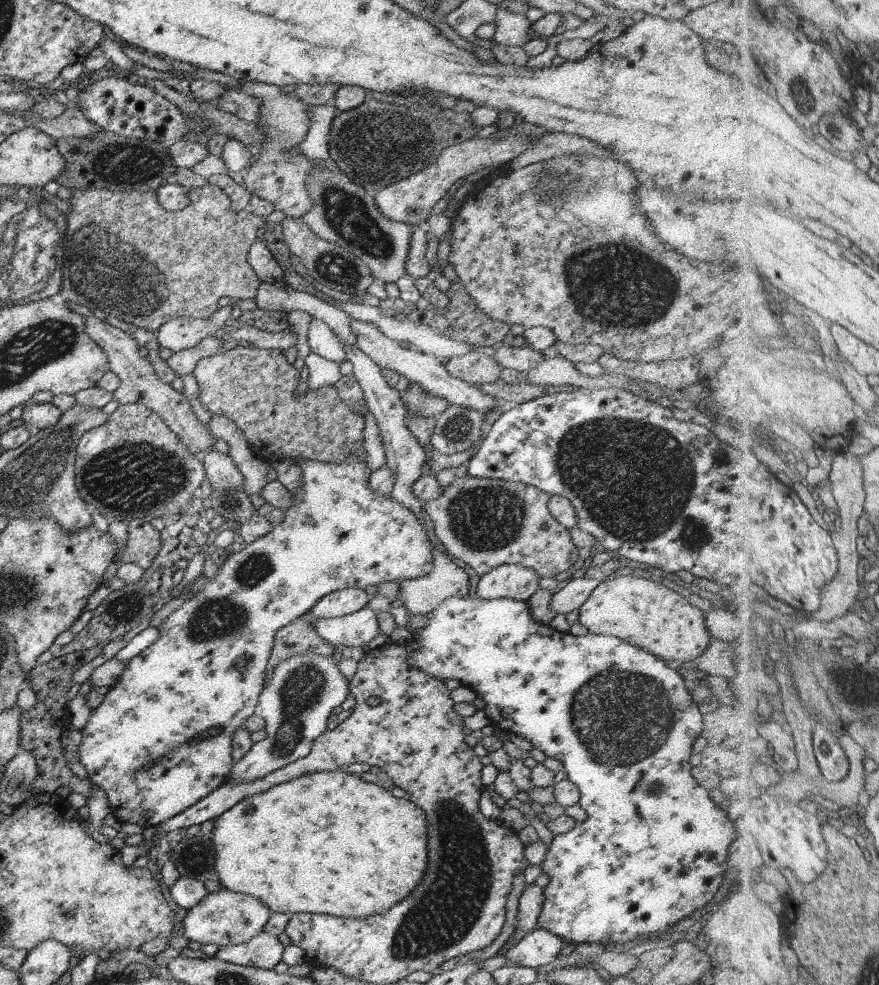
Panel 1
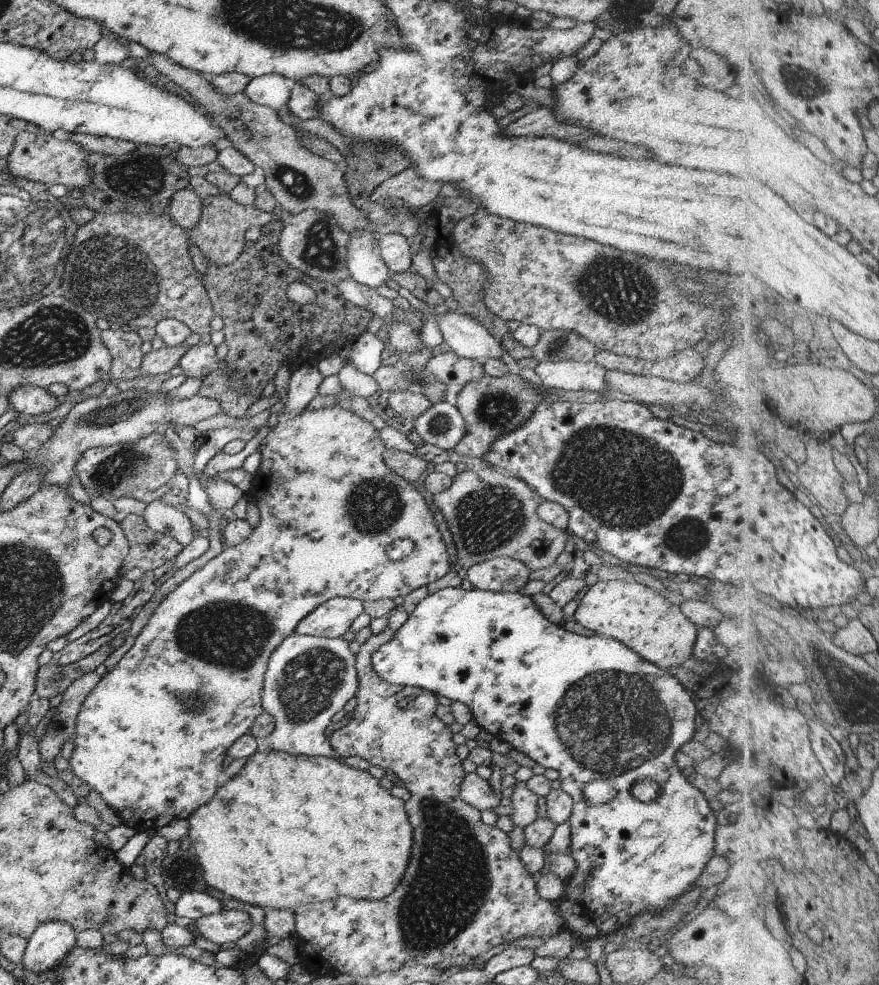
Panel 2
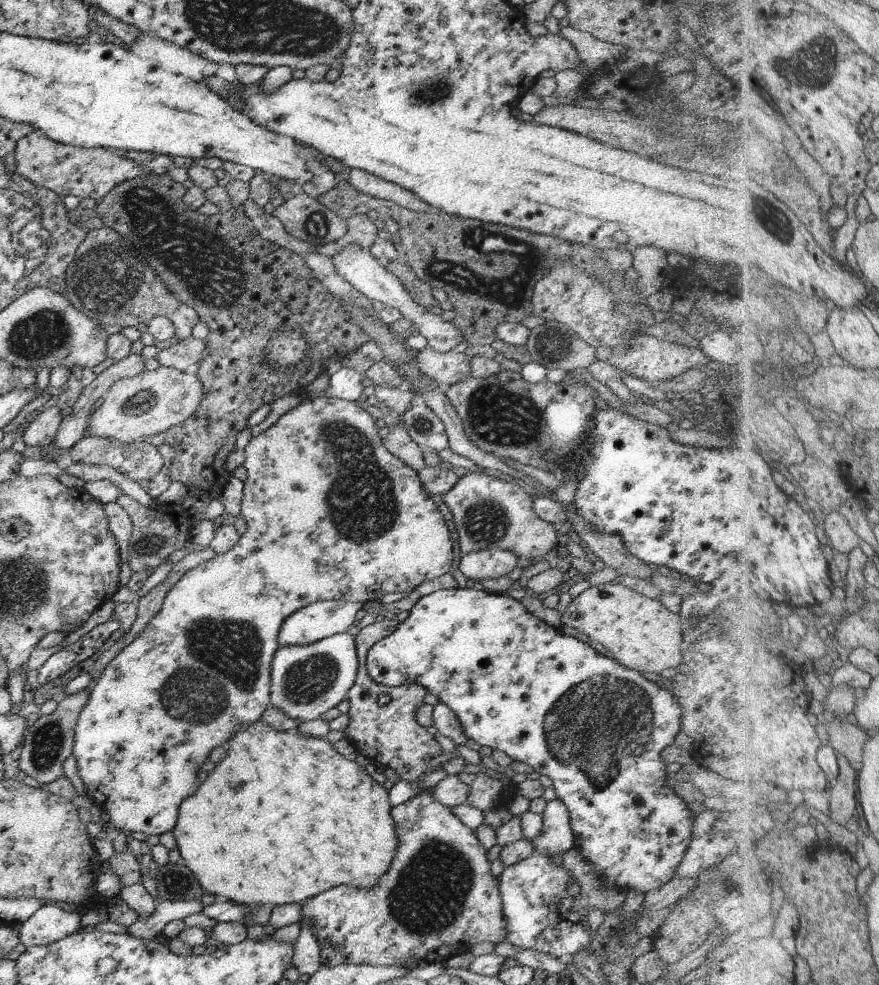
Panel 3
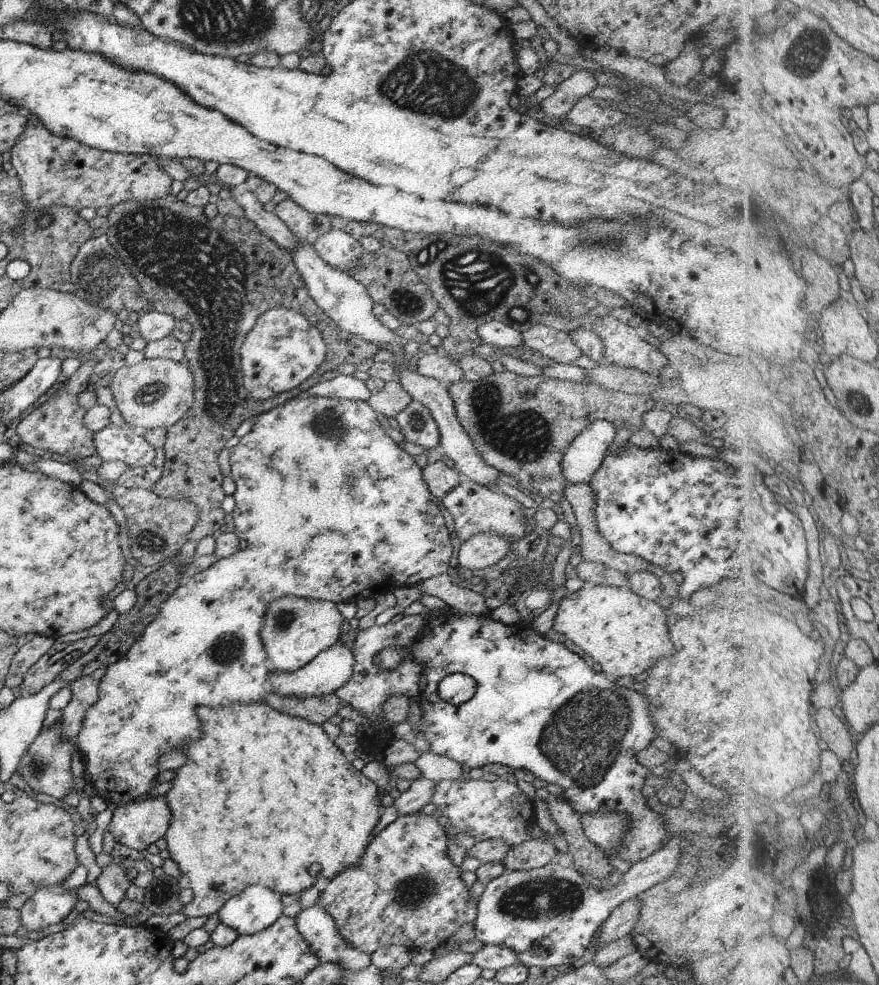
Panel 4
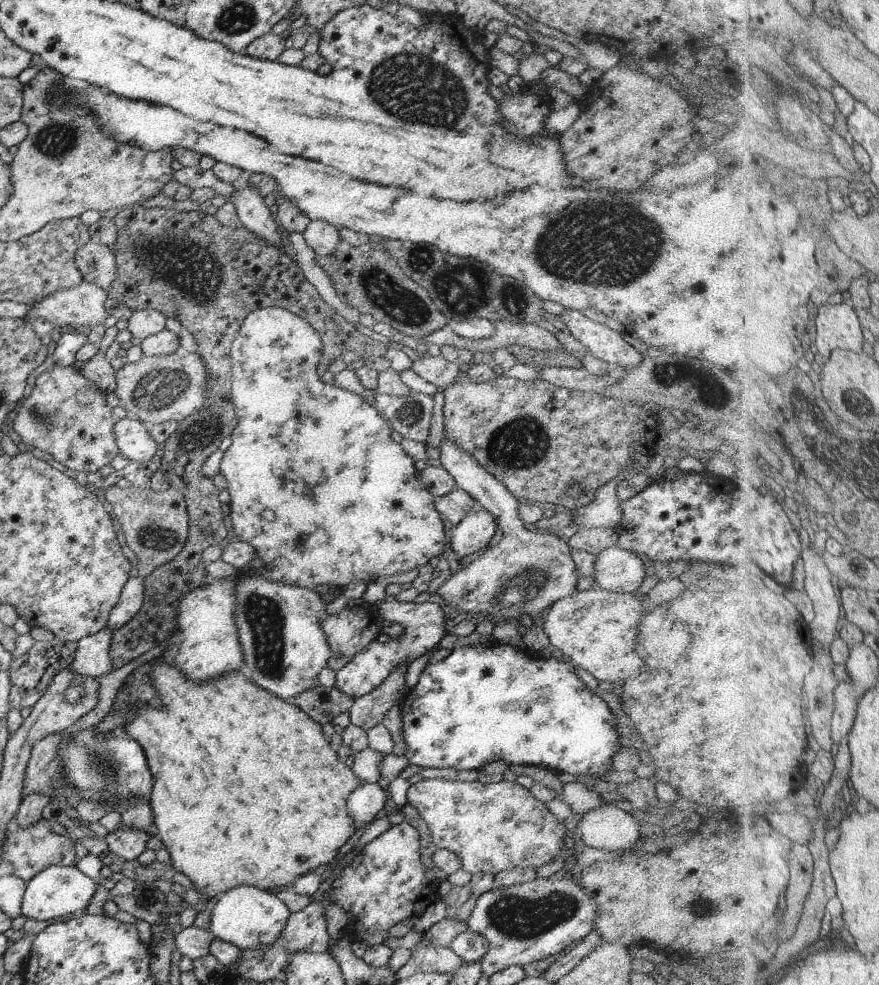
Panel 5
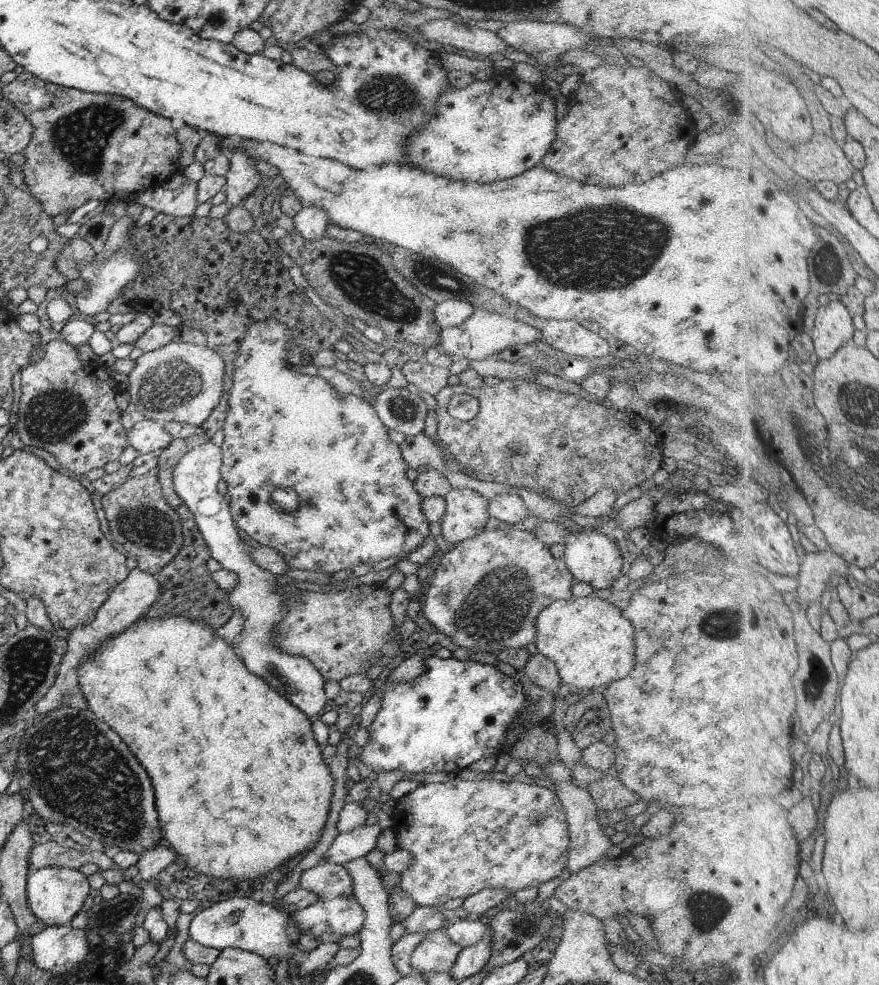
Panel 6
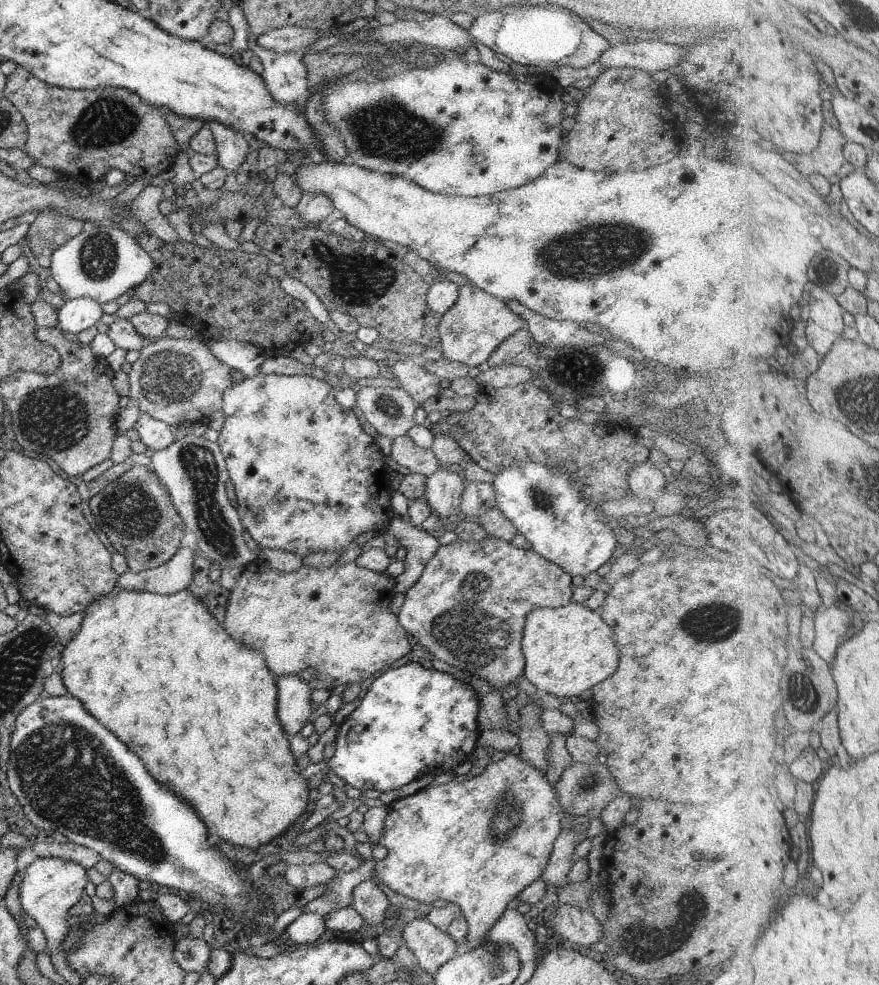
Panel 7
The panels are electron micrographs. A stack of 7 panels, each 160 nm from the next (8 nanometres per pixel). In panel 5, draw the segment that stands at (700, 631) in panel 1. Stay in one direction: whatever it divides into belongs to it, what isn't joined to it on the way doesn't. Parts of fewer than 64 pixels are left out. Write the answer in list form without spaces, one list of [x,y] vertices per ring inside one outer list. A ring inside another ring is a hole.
[[[592,587],[584,591],[576,591],[568,597],[561,597],[550,604],[548,612],[543,620],[543,632],[547,635],[547,640],[561,654],[563,660],[576,668],[587,670],[593,678],[597,680],[625,680],[629,676],[641,674],[643,659],[636,651],[636,641],[638,640],[638,630],[640,621],[645,612],[641,607],[641,602],[632,593],[609,592],[605,589]]]

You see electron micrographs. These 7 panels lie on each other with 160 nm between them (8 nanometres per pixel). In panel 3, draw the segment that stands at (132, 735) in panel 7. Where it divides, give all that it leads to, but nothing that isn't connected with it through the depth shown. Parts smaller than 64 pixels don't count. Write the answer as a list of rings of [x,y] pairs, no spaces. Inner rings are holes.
[[[256,721],[247,729],[238,729],[229,739],[229,749],[223,760],[215,766],[204,782],[198,785],[198,789],[185,800],[181,801],[178,808],[177,824],[172,828],[175,836],[176,847],[181,858],[185,860],[187,868],[197,878],[203,893],[214,894],[220,900],[233,901],[240,905],[252,905],[253,907],[267,905],[299,904],[316,894],[322,893],[333,887],[345,886],[366,889],[376,885],[379,879],[389,870],[393,857],[396,855],[398,840],[396,837],[394,822],[390,815],[389,798],[383,785],[377,783],[365,769],[354,761],[353,757],[344,757],[338,754],[326,740],[305,737],[285,728],[284,731],[276,731],[269,725]]]

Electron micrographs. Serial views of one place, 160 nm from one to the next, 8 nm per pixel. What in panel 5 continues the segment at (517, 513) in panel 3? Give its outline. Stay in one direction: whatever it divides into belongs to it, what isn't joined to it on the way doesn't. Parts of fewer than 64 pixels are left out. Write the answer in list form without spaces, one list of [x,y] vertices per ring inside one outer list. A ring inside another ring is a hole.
[[[454,488],[447,494],[433,497],[436,511],[454,527],[465,515],[477,510],[478,506],[472,496],[463,489]]]

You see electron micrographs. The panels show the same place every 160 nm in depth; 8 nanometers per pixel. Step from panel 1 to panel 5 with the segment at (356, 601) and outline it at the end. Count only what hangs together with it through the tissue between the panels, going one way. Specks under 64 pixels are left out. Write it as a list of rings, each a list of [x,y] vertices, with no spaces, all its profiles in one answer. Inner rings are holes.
[[[253,570],[232,591],[234,619],[244,656],[239,672],[284,701],[317,685],[317,673],[326,666],[330,655],[326,636],[320,627],[326,613],[319,594],[303,587],[267,581]]]

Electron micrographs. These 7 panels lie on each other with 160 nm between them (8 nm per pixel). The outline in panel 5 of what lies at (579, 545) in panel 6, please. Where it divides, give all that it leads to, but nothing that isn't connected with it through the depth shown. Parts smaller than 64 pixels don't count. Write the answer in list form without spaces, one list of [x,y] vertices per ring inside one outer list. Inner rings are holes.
[[[618,546],[599,552],[594,556],[594,576],[597,588],[609,592],[631,593],[637,590],[645,577],[645,567],[633,551]]]

